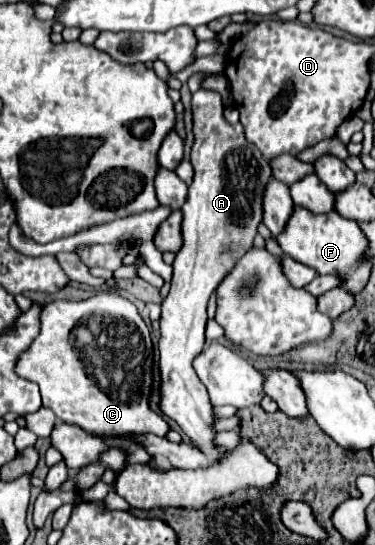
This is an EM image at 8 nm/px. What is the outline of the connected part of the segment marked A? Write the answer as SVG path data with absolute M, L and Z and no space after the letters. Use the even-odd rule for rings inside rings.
M204 90L192 94L192 112L194 112L194 146L192 146L192 166L194 166L194 180L188 186L188 202L182 206L182 248L176 252L174 258L174 278L170 286L170 294L162 302L162 318L160 318L160 374L162 374L162 400L160 408L166 416L178 422L188 438L212 460L218 464L226 448L214 442L216 430L214 424L218 422L214 416L214 406L210 404L206 386L200 382L192 368L192 360L202 352L204 346L204 328L206 328L206 304L212 292L220 286L220 282L228 276L228 272L236 266L236 262L254 246L254 238L258 234L258 224L262 222L262 200L268 182L272 180L270 162L264 160L260 150L244 138L240 122L230 124L222 116L222 96L216 90Z

